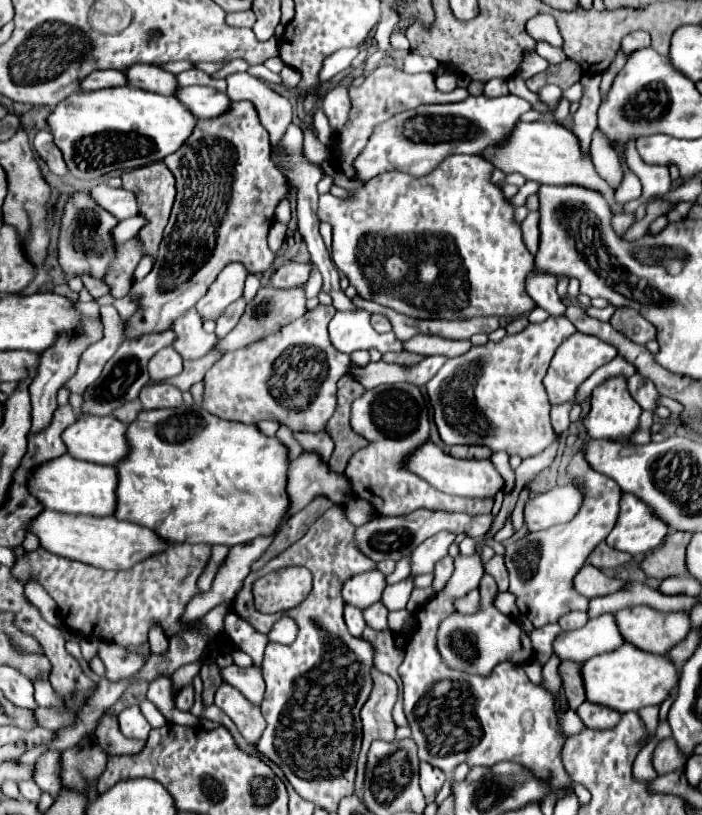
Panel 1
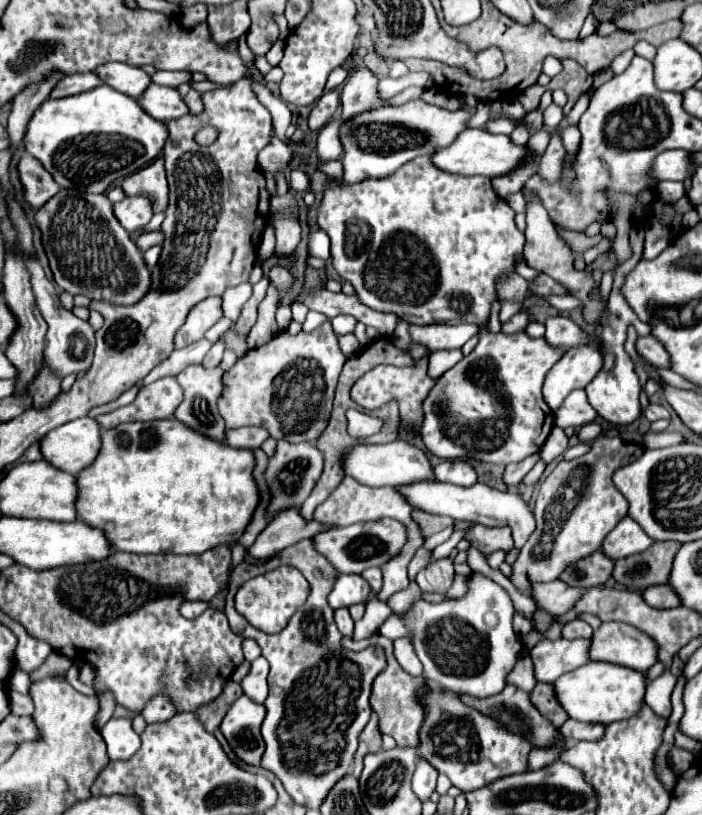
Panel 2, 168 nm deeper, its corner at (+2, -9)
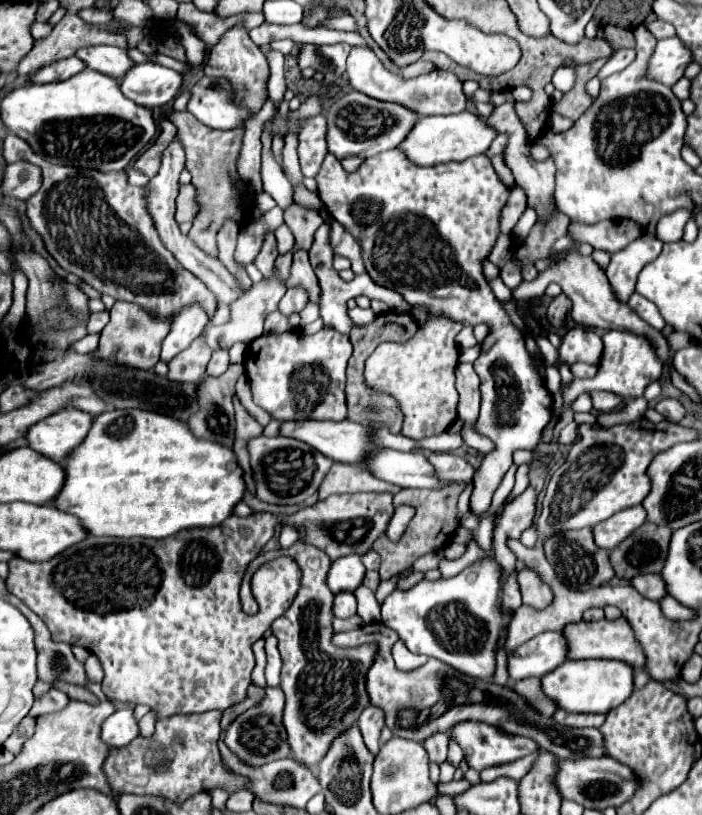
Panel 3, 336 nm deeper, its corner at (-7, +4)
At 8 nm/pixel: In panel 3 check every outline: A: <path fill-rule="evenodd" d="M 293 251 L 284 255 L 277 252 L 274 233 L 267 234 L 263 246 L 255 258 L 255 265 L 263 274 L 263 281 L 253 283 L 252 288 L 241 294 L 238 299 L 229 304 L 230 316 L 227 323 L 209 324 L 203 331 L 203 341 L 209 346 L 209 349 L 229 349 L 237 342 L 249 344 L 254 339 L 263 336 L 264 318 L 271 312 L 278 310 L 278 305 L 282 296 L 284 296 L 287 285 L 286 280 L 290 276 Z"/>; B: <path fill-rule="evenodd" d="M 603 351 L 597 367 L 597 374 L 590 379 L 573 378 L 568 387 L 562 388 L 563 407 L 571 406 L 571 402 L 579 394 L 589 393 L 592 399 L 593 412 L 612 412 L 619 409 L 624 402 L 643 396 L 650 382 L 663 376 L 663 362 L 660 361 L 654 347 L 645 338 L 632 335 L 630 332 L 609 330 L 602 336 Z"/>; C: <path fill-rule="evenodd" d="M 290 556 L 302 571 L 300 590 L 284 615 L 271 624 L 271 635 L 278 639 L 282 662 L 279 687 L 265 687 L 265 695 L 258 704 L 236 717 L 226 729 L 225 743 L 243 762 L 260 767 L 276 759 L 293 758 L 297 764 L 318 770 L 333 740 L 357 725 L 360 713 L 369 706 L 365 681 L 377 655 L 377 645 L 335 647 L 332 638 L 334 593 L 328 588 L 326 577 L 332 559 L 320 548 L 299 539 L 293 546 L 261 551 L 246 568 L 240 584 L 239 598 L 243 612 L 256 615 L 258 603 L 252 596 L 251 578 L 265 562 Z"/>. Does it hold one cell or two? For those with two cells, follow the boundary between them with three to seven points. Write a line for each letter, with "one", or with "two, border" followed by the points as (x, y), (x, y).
A: two, border (279, 255), (275, 259), (273, 276), (263, 281)
B: two, border (589, 393), (593, 390), (611, 391), (624, 401)
C: two, border (279, 686), (284, 697), (281, 721), (286, 733), (289, 756)

